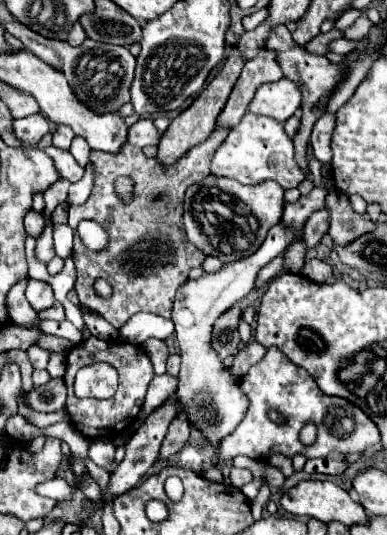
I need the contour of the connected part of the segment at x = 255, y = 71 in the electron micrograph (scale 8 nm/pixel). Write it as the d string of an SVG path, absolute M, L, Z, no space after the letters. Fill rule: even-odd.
M263 48L255 58L247 60L247 64L227 100L227 106L217 120L217 126L233 128L241 120L241 116L247 112L247 106L253 100L257 88L267 82L277 82L281 78L283 78L283 72L277 62L277 54Z

